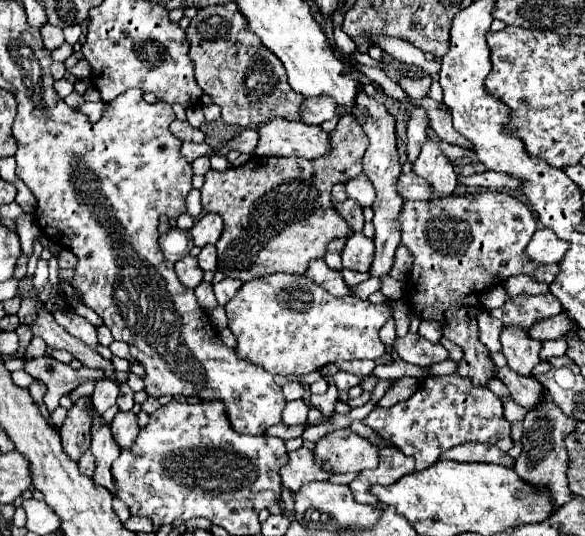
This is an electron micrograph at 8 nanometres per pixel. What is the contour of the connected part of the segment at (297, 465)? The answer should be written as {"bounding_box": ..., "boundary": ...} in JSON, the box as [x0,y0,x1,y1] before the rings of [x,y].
{"bounding_box":[280,447,332,493],"boundary":[[[300,447],[288,457],[290,461],[280,469],[280,477],[282,485],[288,487],[292,493],[296,493],[308,481],[326,481],[332,475],[330,471],[324,471],[320,463],[316,463],[314,453],[310,449]]]}

